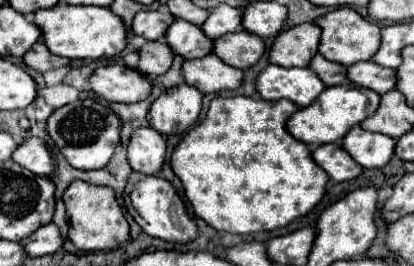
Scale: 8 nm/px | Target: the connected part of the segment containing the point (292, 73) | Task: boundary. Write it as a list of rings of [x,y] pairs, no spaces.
[[[266,66],[256,78],[256,92],[264,100],[292,100],[298,108],[310,106],[326,86],[310,68]]]

